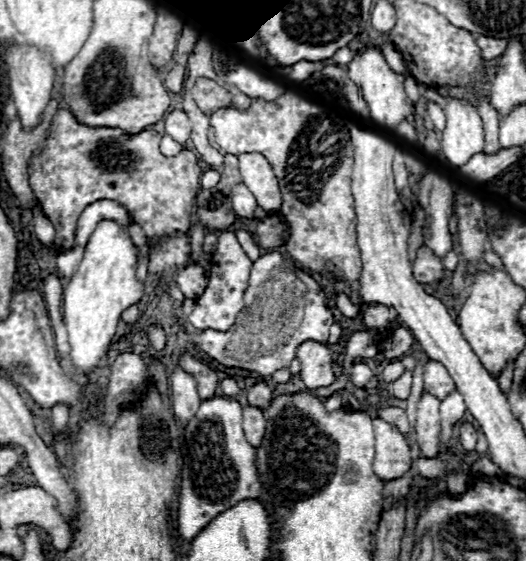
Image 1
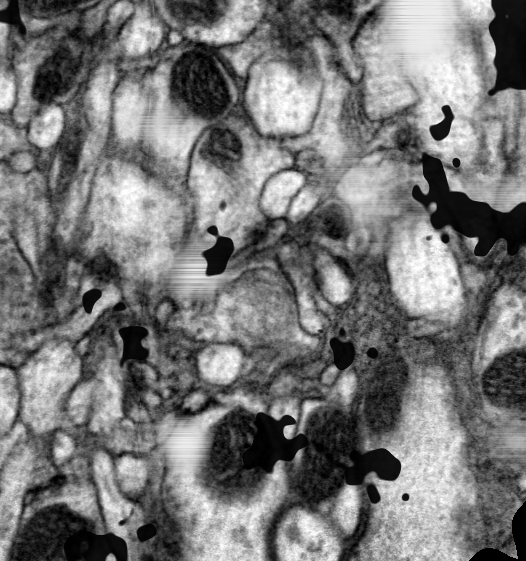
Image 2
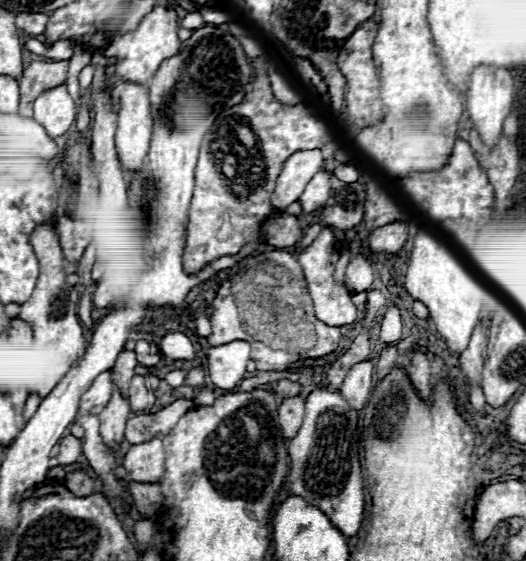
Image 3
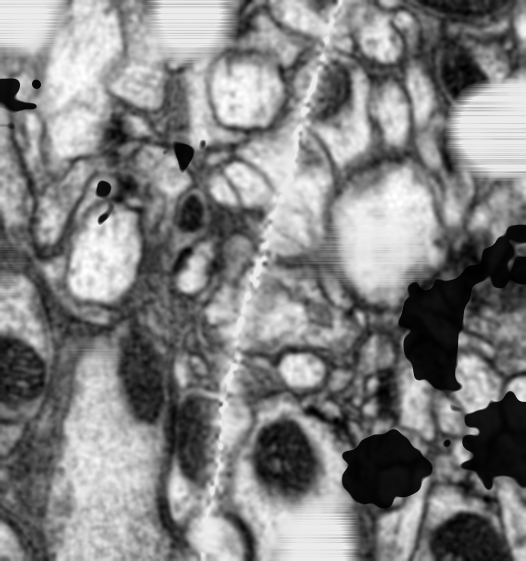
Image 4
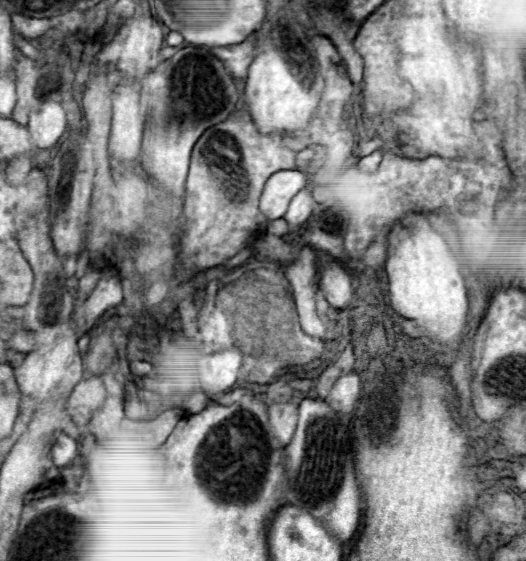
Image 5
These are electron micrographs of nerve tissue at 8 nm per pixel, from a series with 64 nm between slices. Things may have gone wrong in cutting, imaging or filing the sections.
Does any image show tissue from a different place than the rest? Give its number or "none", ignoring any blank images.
none

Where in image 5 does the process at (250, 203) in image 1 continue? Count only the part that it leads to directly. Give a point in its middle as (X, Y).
(300, 211)

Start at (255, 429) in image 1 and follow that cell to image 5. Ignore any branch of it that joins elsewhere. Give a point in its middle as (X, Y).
(283, 417)

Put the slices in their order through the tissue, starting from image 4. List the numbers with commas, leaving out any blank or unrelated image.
4, 2, 5, 3, 1

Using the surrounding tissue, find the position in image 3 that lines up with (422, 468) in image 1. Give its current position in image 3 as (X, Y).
(115, 476)

